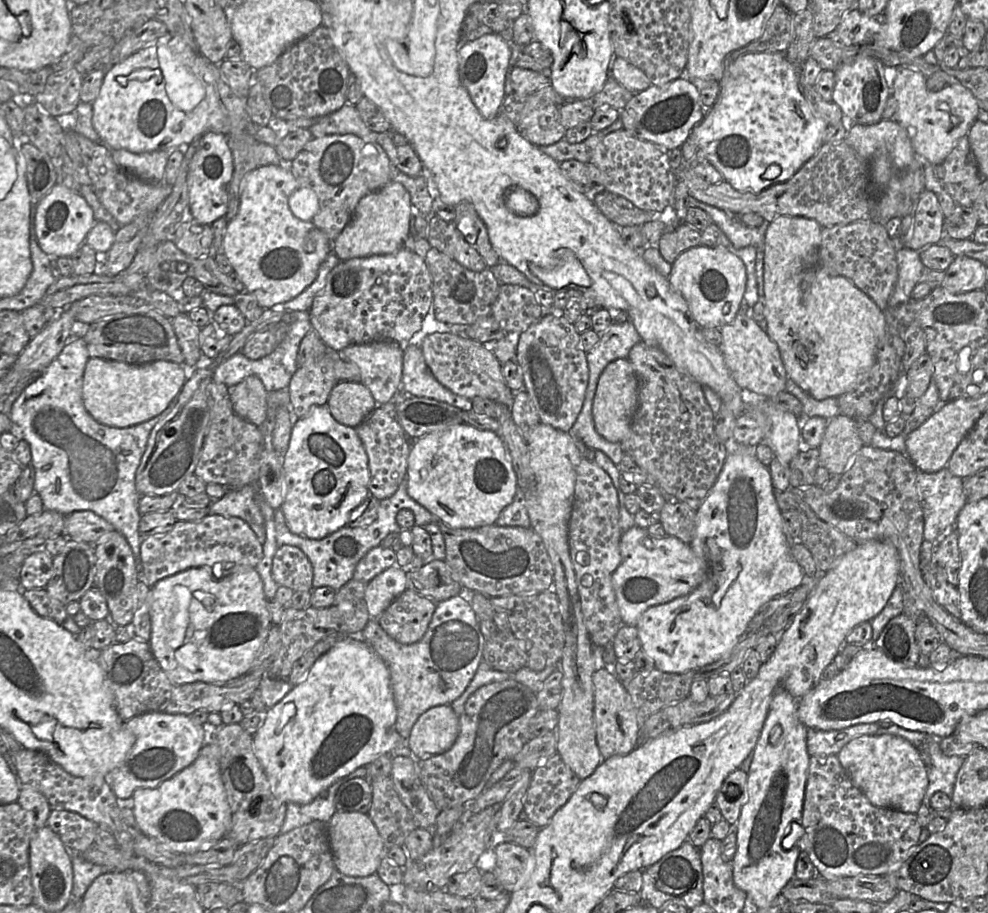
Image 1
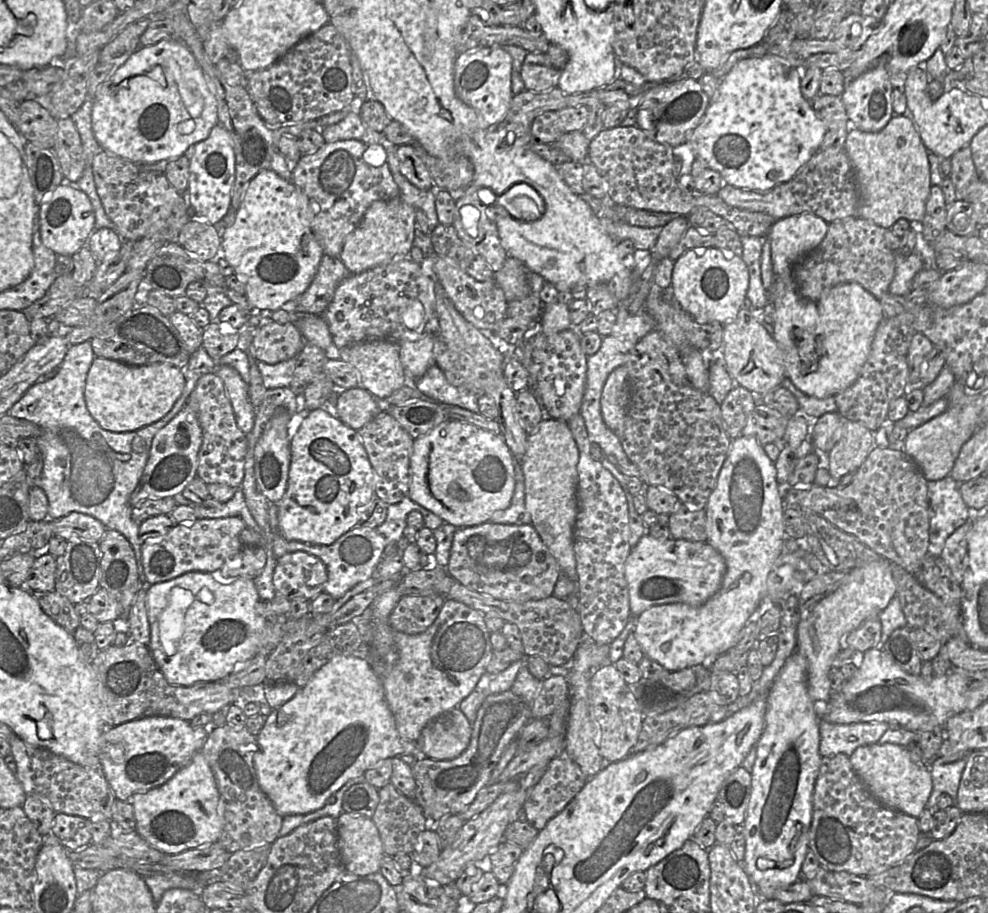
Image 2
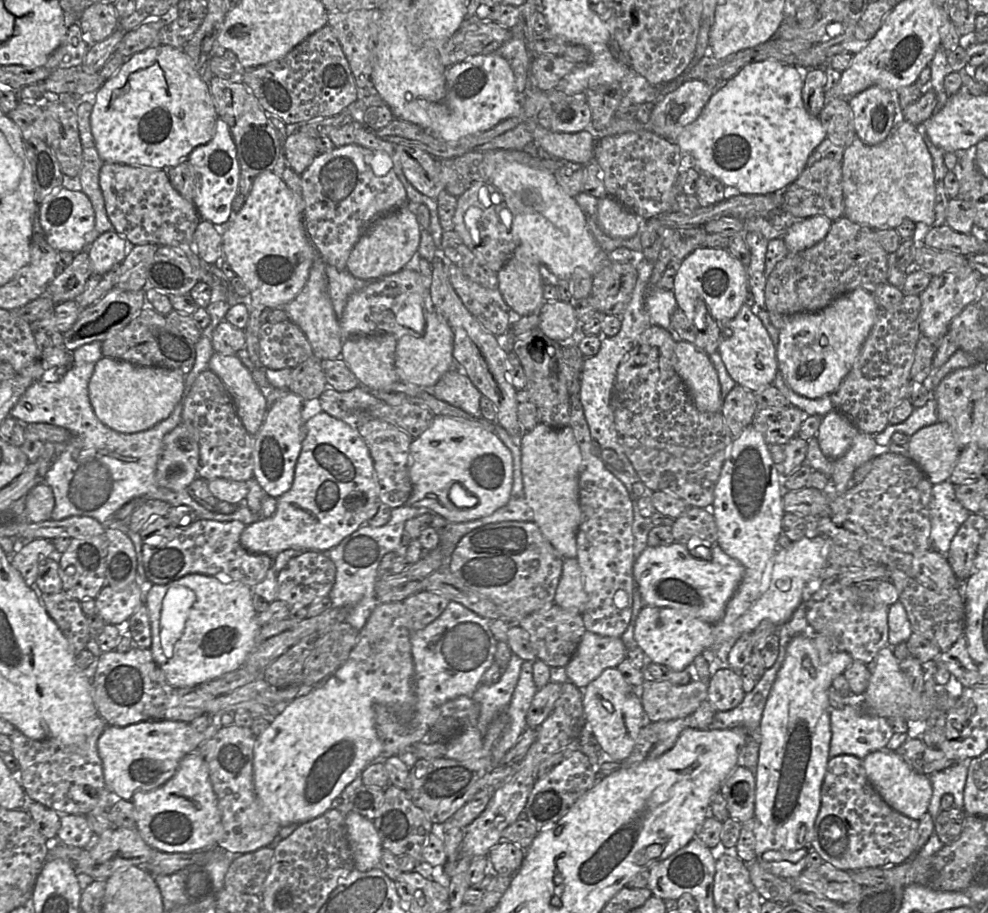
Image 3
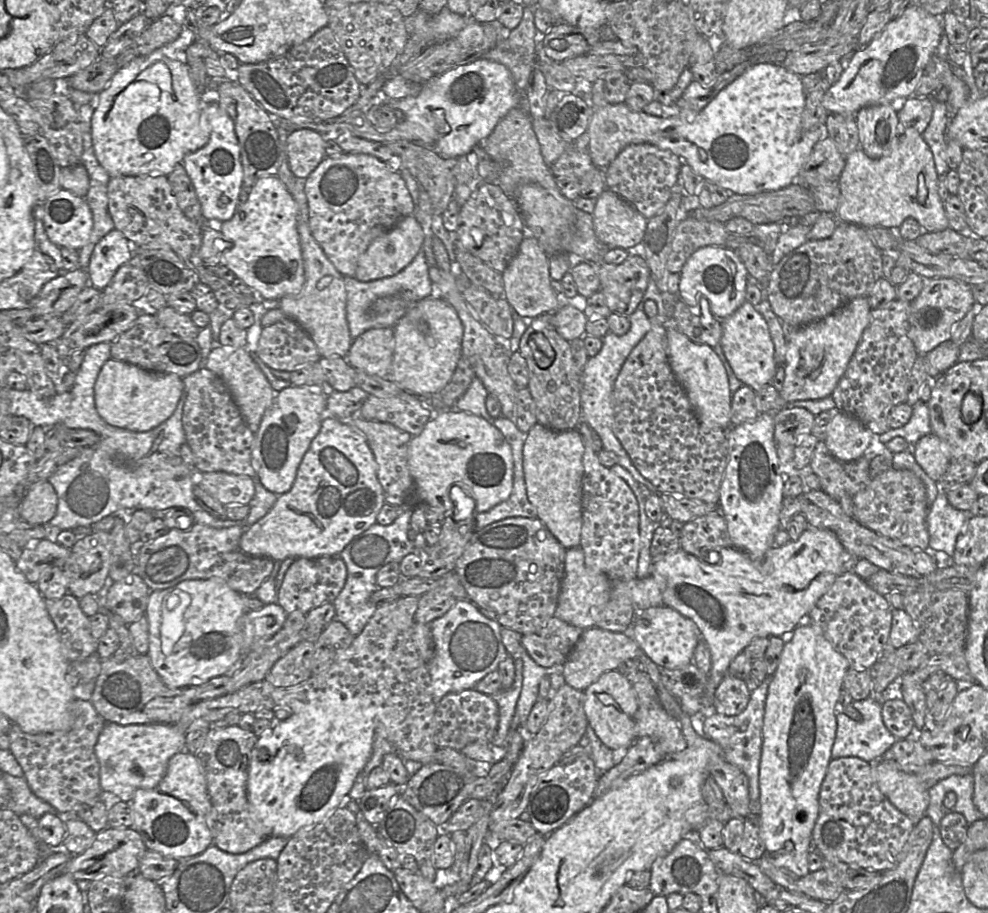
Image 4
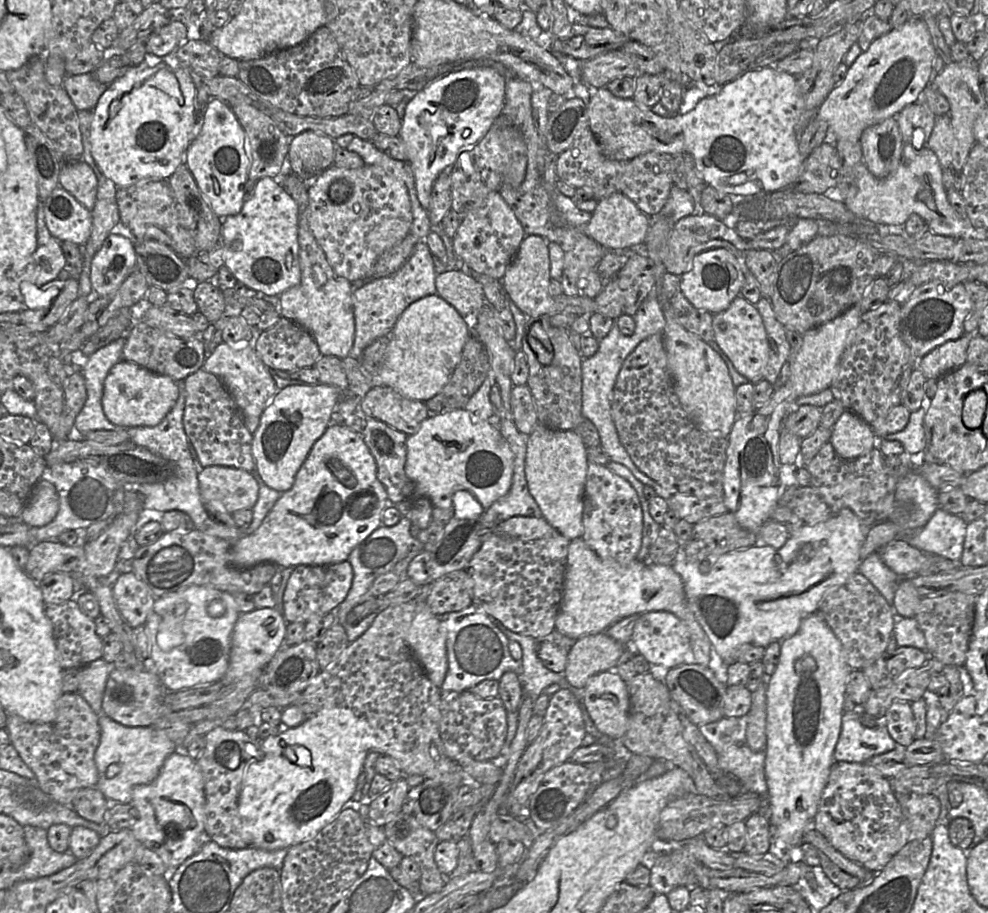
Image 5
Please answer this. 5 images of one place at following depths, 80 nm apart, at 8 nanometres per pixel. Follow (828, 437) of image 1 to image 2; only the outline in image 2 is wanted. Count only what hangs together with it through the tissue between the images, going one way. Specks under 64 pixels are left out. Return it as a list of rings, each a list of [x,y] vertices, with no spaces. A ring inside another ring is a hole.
[[[842,419],[842,436],[827,453],[827,470],[830,474],[828,487],[837,487],[841,477],[856,472],[869,453],[877,446],[872,431],[864,425]]]

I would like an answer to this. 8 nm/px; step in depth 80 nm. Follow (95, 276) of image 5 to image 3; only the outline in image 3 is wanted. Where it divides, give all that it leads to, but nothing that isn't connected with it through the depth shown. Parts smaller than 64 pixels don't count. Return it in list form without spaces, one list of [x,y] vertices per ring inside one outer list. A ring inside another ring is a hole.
[[[114,229],[104,232],[87,247],[93,274],[105,274],[127,256],[132,243]]]

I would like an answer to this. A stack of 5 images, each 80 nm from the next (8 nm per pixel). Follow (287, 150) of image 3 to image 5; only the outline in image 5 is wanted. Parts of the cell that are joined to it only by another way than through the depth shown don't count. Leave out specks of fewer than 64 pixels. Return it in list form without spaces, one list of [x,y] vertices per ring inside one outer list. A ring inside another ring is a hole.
[[[304,131],[290,138],[287,164],[301,179],[316,178],[334,159],[335,142],[325,134]]]

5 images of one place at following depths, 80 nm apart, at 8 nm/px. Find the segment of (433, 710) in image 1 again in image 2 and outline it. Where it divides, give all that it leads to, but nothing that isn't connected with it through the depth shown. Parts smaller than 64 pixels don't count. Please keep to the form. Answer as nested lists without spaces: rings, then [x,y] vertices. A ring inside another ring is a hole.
[[[453,708],[429,721],[416,740],[426,758],[453,759],[468,746],[472,723],[459,708]]]

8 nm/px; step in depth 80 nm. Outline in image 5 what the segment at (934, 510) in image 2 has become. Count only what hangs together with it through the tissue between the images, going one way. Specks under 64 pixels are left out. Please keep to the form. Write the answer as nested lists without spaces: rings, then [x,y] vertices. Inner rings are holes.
[[[938,508],[928,523],[905,540],[925,553],[940,555],[949,560],[961,559],[967,525],[961,515]]]

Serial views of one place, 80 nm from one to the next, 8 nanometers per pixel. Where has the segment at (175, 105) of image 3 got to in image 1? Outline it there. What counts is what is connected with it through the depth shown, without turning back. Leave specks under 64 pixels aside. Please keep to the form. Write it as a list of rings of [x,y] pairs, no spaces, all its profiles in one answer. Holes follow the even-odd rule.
[[[169,32],[153,45],[141,48],[106,69],[100,91],[92,102],[92,126],[101,142],[110,150],[124,149],[137,154],[156,150],[183,150],[208,131],[224,135],[230,132],[230,121],[220,106],[207,60],[182,38]]]

